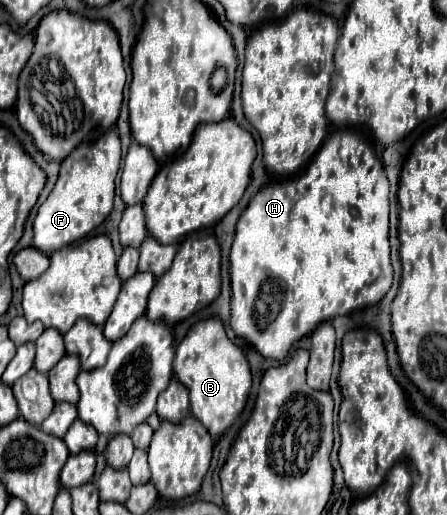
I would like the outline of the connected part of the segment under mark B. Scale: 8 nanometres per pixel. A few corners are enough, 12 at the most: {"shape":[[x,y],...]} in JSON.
{"shape":[[217,316],[193,324],[173,372],[213,438],[251,388],[243,350]]}

